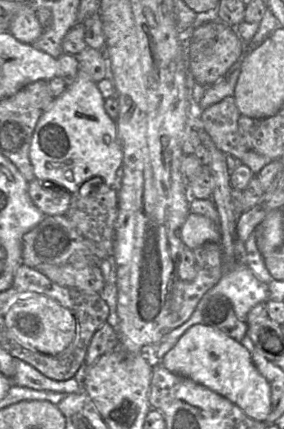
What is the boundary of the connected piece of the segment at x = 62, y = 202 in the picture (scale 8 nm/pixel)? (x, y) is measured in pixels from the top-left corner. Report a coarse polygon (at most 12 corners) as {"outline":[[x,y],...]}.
{"outline":[[28,183],[33,204],[45,216],[65,215],[72,197],[64,187]]}

